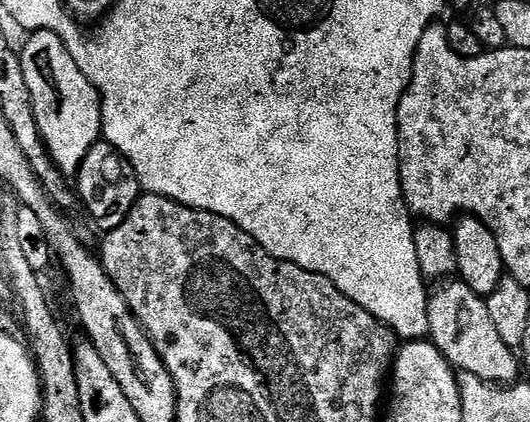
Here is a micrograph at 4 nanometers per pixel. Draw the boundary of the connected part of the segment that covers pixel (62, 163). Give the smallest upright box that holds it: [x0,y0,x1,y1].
[19,29,103,175]

